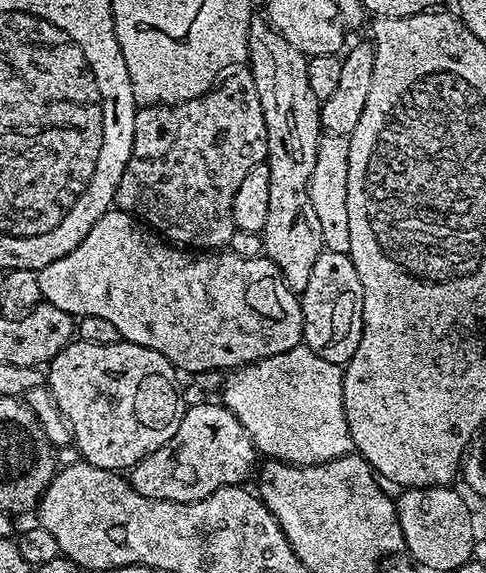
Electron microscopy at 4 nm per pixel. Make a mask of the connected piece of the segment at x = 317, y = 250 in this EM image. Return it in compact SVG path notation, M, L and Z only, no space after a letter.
M265 18L251 19L248 30L248 67L256 82L256 94L260 94L260 110L264 110L264 122L268 126L268 150L265 163L270 165L270 185L268 186L268 218L260 233L262 250L267 260L271 260L280 270L284 282L300 294L304 286L308 286L308 278L312 274L312 266L316 266L316 258L324 250L322 230L318 227L314 197L310 195L312 170L316 168L318 142L322 132L322 123L318 113L320 101L312 94L308 86L307 56L296 46L291 46L281 34L275 30Z

